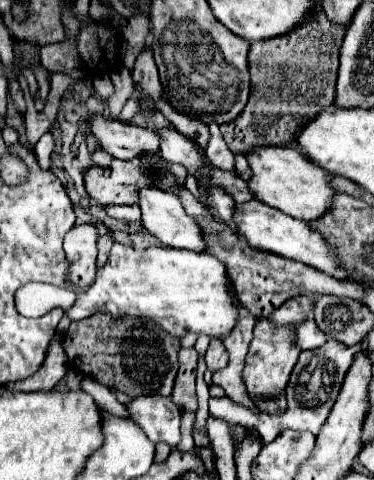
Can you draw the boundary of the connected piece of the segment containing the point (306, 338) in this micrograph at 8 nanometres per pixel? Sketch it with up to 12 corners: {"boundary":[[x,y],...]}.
{"boundary":[[311,318],[297,326],[301,350],[319,348],[327,336]]}

